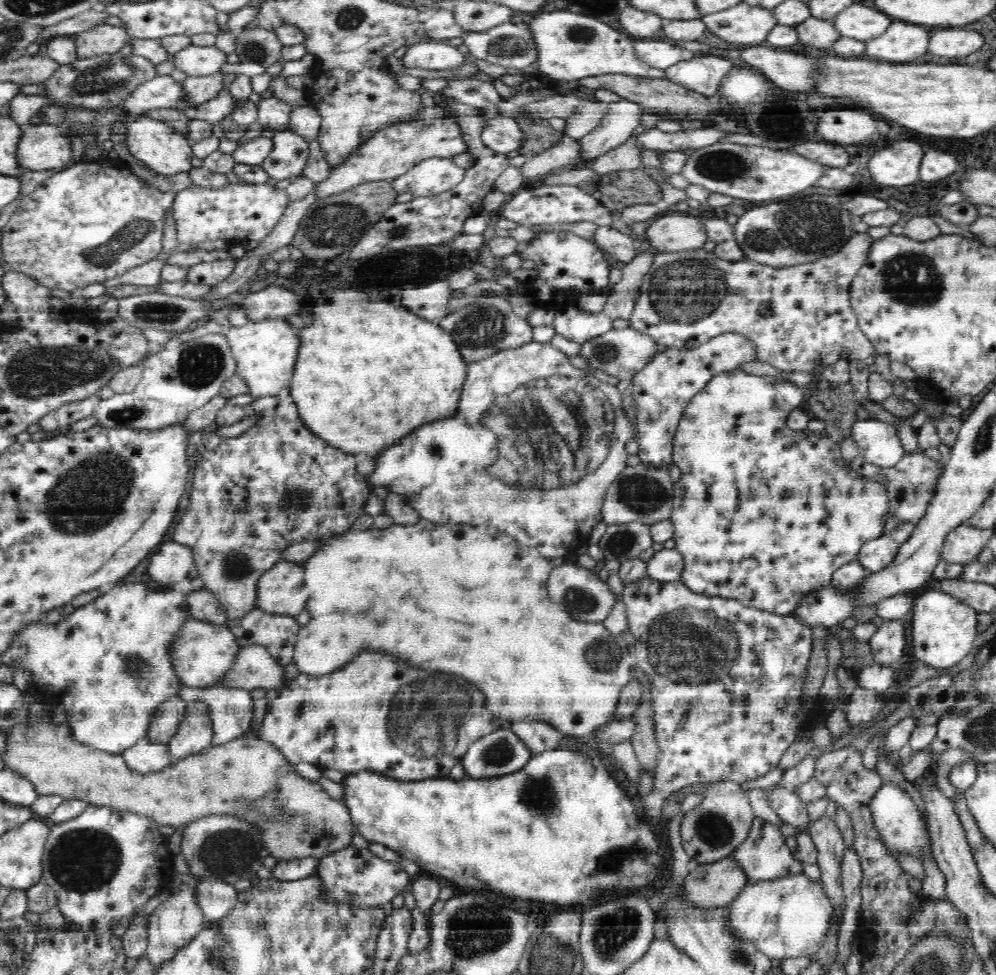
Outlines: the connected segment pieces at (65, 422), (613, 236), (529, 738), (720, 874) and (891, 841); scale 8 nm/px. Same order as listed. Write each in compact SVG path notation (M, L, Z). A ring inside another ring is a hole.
M99 391L94 396L90 396L90 398L84 398L84 400L72 402L72 404L58 406L54 412L40 418L36 428L43 429L44 431L58 430L58 428L70 426L70 424L74 424L74 422L90 416L90 414L93 414L97 402L100 400Z
M599 227L594 232L594 243L603 253L608 253L618 261L631 262L637 256L639 243L632 235L622 234L612 227Z
M540 721L514 722L510 730L528 746L533 755L560 749L563 746L562 742L566 738L557 728Z
M728 856L713 863L699 864L683 882L683 900L699 910L728 906L747 886L743 871Z
M883 783L880 791L870 800L869 807L880 843L883 844L892 859L900 858L900 854L912 854L918 860L922 860L924 854L934 852L932 837L929 835L929 825L924 822L918 806L912 802L908 793L898 786Z

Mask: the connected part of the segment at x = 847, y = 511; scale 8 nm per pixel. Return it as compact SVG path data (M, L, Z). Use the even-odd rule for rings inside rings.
M737 369L729 372L715 374L709 380L706 388L698 392L693 402L684 410L684 416L678 422L678 430L674 438L672 448L673 464L681 470L681 476L674 483L672 504L674 512L670 521L674 524L675 549L684 557L684 572L680 581L692 592L702 596L719 596L722 599L739 600L748 608L757 608L759 611L770 612L774 615L790 616L794 614L796 606L802 602L804 596L810 592L818 592L818 588L824 588L831 584L834 572L848 563L858 563L858 552L870 539L876 539L887 532L894 520L894 513L889 503L887 490L884 485L858 476L850 463L840 455L838 444L824 432L816 434L806 432L794 432L787 427L790 412L801 406L806 398L802 387L782 378L760 377L746 374Z

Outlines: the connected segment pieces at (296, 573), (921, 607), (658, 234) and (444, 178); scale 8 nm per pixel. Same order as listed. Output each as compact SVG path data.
M279 560L257 582L256 610L268 615L298 616L306 606L302 562Z
M937 588L915 598L908 620L912 621L912 646L918 663L936 669L950 668L970 654L978 634L976 613L970 605Z
M662 213L655 218L654 223L647 229L646 239L656 249L657 255L701 251L708 244L705 224L696 213Z
M426 158L406 174L390 180L399 194L410 192L412 196L430 196L450 190L460 184L465 170L450 158Z

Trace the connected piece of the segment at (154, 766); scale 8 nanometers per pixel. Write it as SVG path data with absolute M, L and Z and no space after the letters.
M148 736L138 744L123 753L124 760L130 771L142 776L164 771L170 763L169 745L154 744L148 741Z

